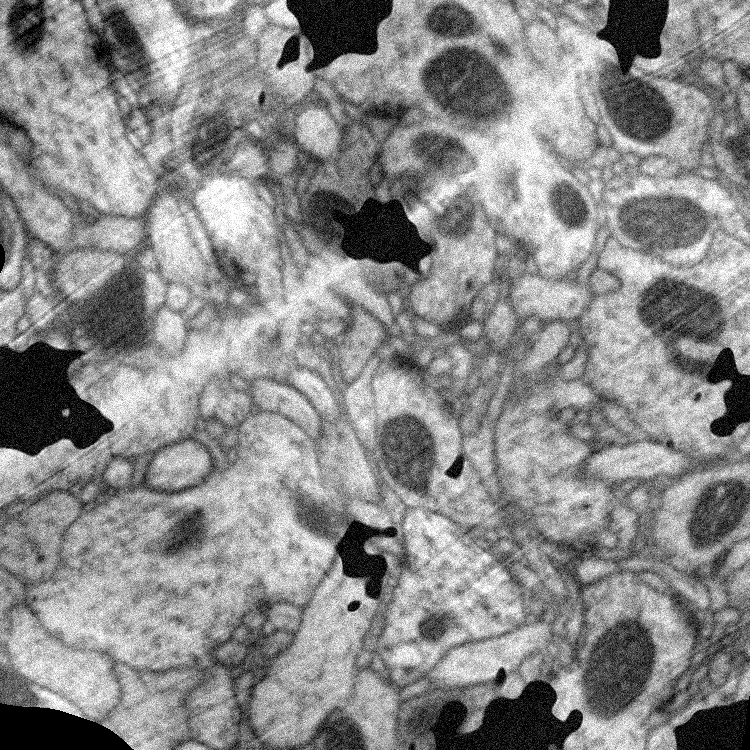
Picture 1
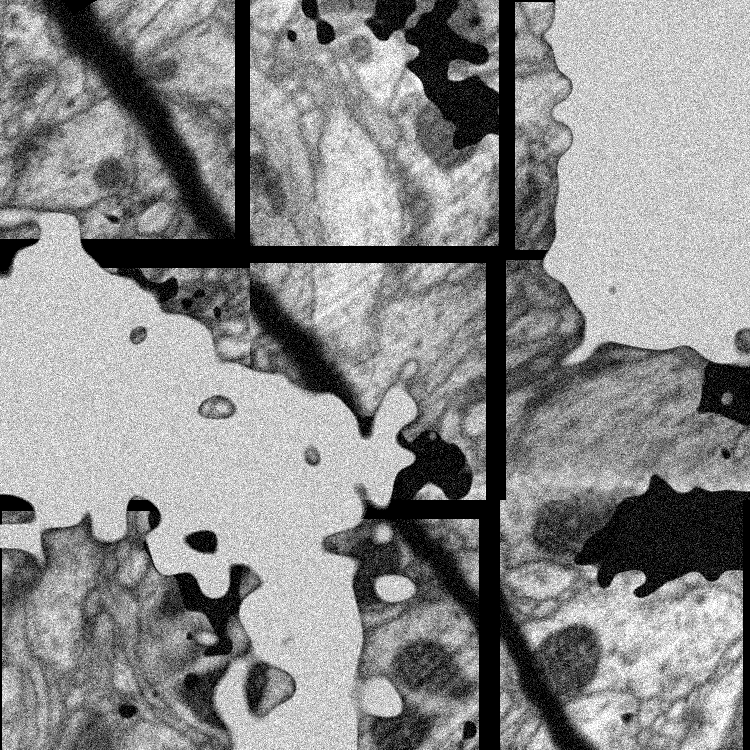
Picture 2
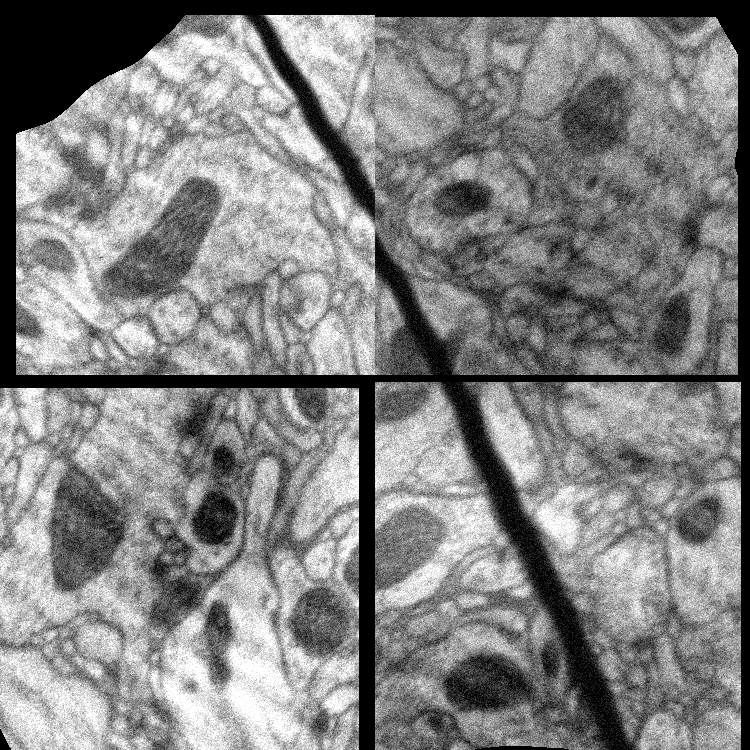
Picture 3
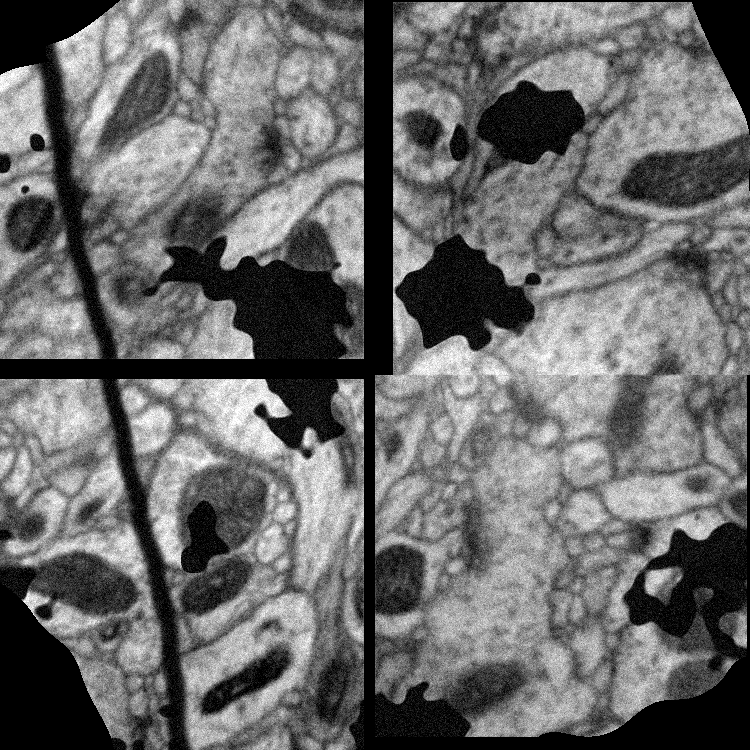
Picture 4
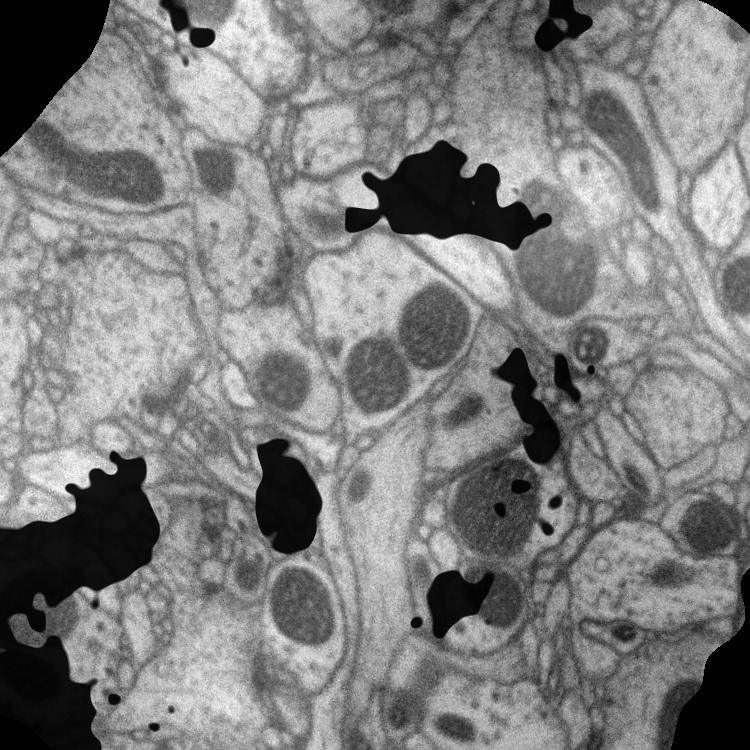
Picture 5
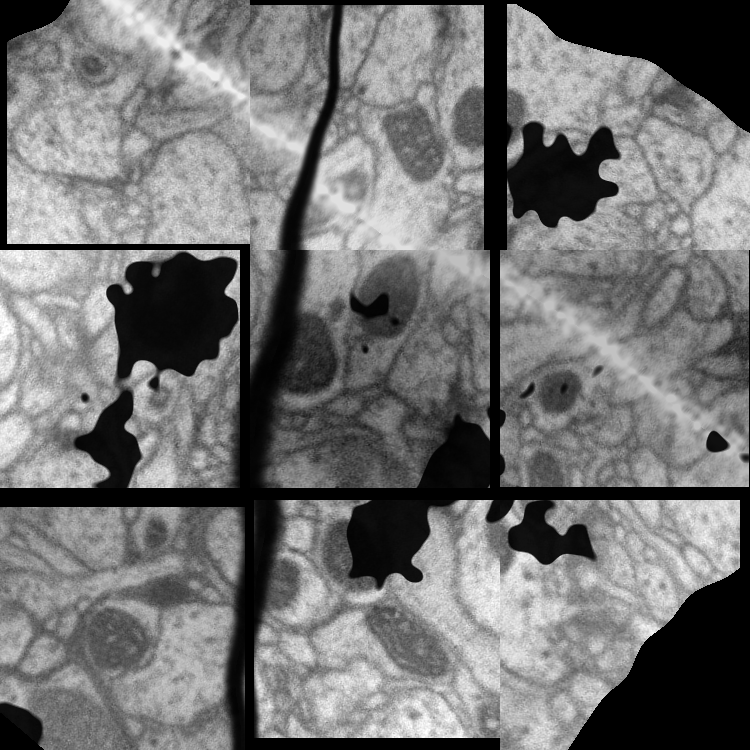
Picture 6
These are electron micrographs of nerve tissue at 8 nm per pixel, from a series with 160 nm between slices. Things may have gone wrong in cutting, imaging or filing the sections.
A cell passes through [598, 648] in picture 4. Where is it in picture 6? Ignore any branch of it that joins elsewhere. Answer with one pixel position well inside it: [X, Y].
[649, 473]

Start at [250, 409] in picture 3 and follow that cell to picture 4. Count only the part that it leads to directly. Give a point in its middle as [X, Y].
[461, 413]

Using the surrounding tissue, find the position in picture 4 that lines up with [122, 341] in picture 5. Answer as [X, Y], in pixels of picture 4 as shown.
[632, 357]

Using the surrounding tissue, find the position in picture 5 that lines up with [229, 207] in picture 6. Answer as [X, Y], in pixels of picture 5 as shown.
[477, 156]

